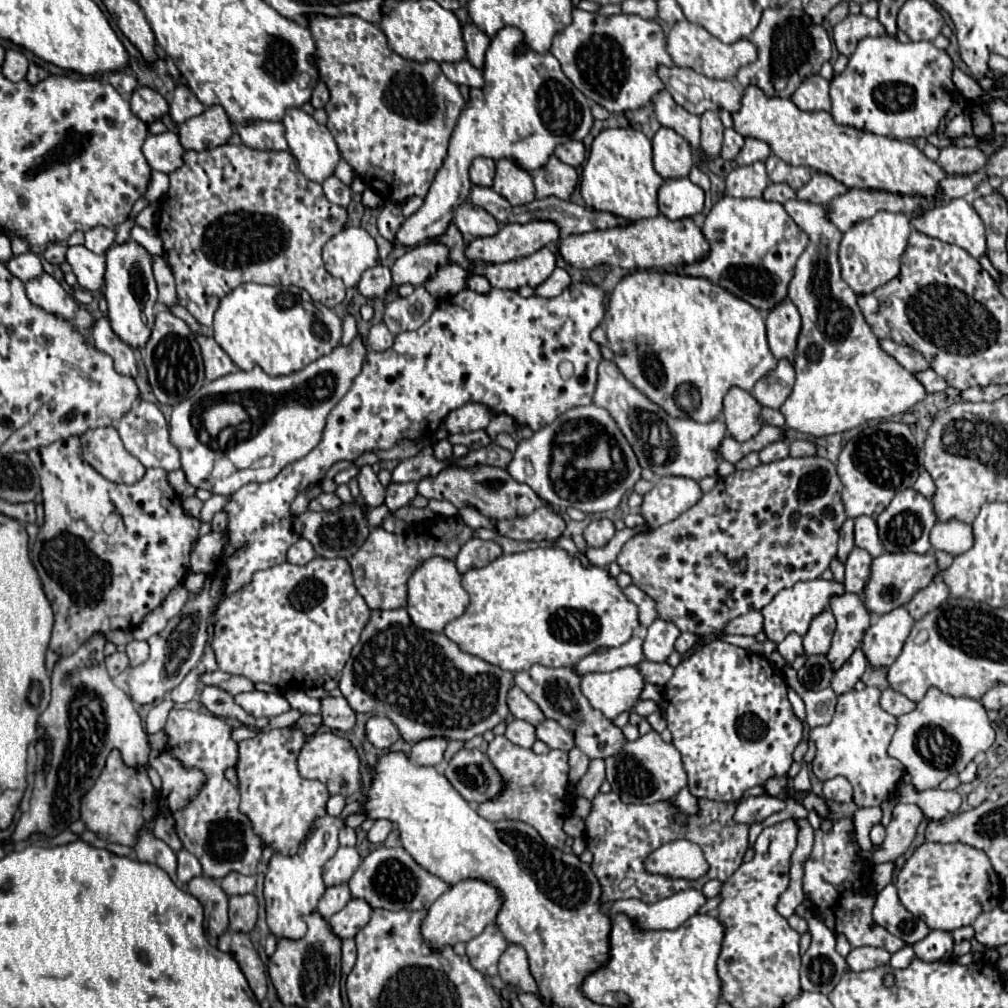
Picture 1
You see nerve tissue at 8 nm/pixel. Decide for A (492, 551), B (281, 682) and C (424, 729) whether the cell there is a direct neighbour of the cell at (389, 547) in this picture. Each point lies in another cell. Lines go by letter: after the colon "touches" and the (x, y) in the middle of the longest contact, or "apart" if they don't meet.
A: touches (461, 546)
B: touches (356, 588)
C: touches (388, 609)

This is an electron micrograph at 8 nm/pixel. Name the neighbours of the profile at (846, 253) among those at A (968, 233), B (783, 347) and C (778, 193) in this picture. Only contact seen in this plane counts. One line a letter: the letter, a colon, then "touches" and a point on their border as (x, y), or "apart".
A: touches (910, 223)
B: apart
C: apart

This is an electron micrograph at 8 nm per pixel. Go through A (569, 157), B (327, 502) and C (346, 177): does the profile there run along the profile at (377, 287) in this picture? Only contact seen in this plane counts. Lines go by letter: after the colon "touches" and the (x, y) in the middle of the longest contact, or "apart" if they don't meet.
A: apart
B: apart
C: apart

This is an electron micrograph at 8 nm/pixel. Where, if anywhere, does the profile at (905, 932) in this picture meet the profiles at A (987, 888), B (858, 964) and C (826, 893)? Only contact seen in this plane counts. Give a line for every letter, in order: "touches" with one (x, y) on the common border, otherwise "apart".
A: touches (907, 908)
B: apart
C: touches (883, 927)

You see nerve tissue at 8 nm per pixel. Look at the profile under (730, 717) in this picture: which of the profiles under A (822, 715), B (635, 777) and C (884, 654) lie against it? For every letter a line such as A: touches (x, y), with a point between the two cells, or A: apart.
A: touches (784, 679)
B: touches (681, 761)
C: apart

